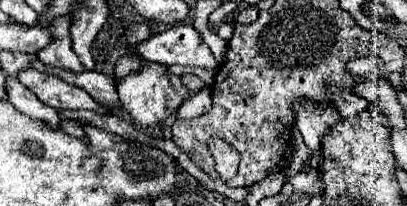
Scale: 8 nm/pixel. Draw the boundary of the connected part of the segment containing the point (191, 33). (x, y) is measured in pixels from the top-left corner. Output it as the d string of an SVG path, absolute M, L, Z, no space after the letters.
M179 24L165 32L151 36L149 40L135 46L135 50L151 62L159 64L183 64L183 66L201 66L215 68L217 62L203 42L201 34L193 24Z

